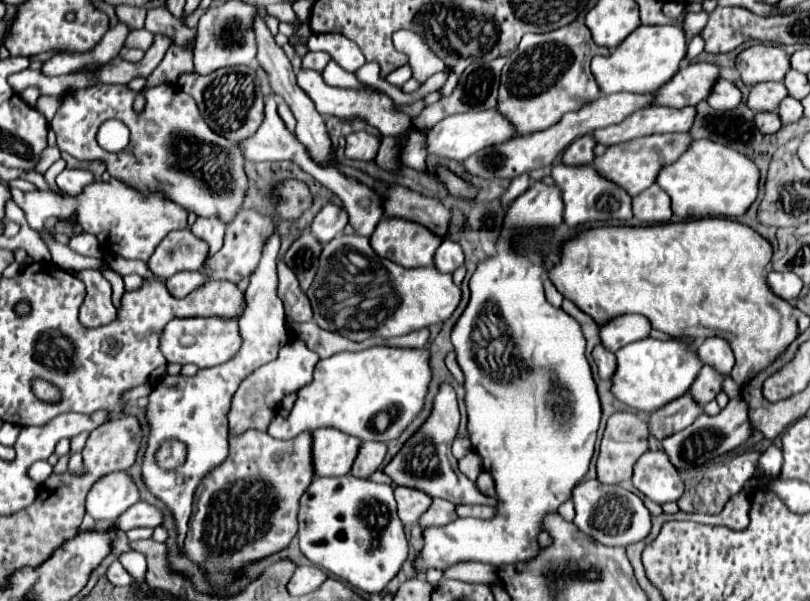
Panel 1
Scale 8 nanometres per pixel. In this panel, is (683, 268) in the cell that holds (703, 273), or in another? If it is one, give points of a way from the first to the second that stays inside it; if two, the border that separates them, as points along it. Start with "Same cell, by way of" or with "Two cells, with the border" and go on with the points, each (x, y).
Same cell, by way of (690, 273)

